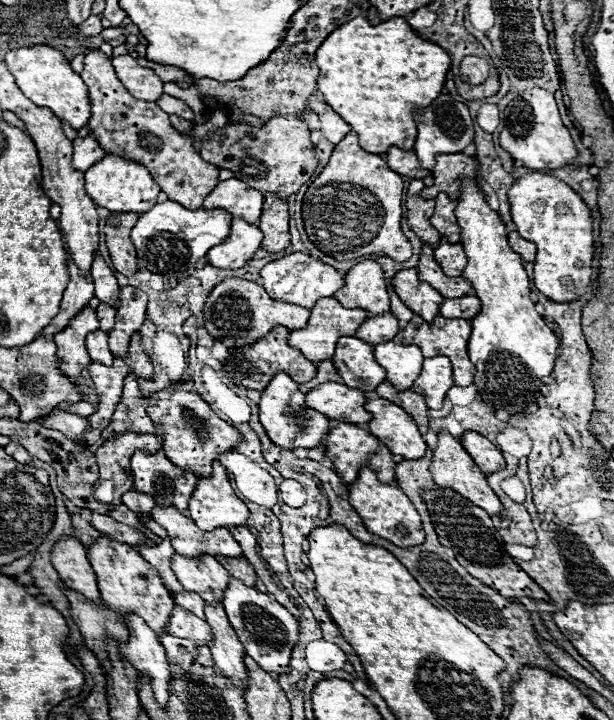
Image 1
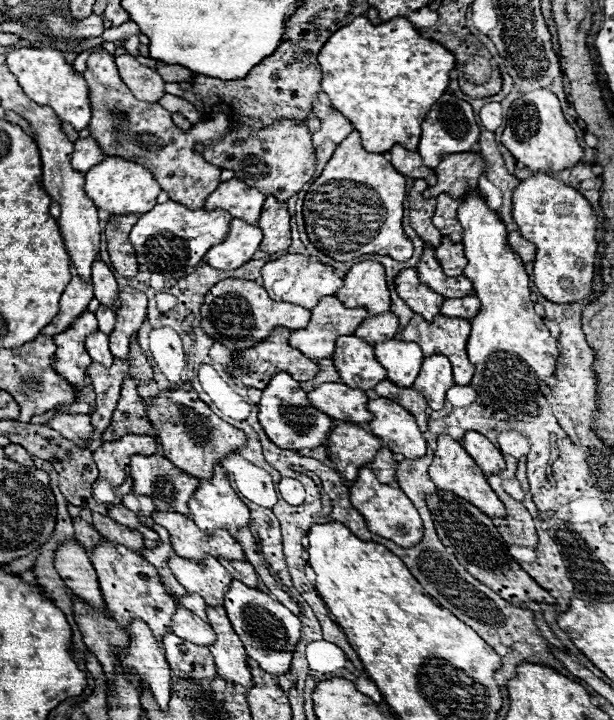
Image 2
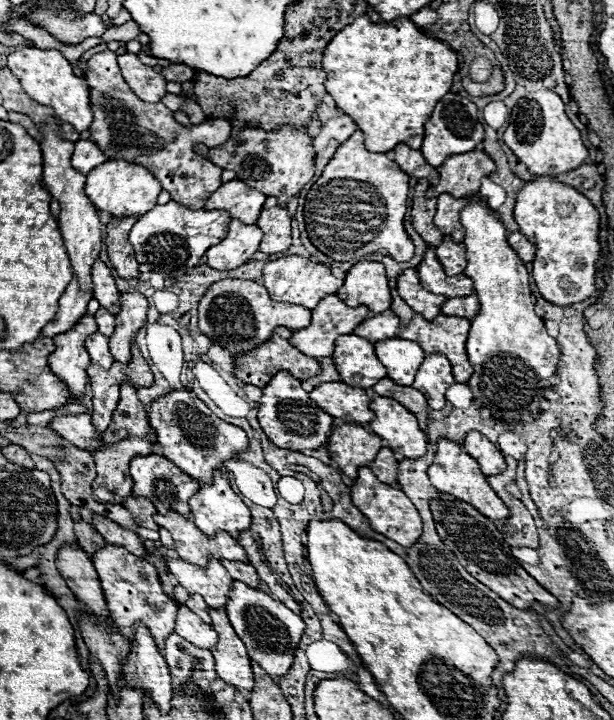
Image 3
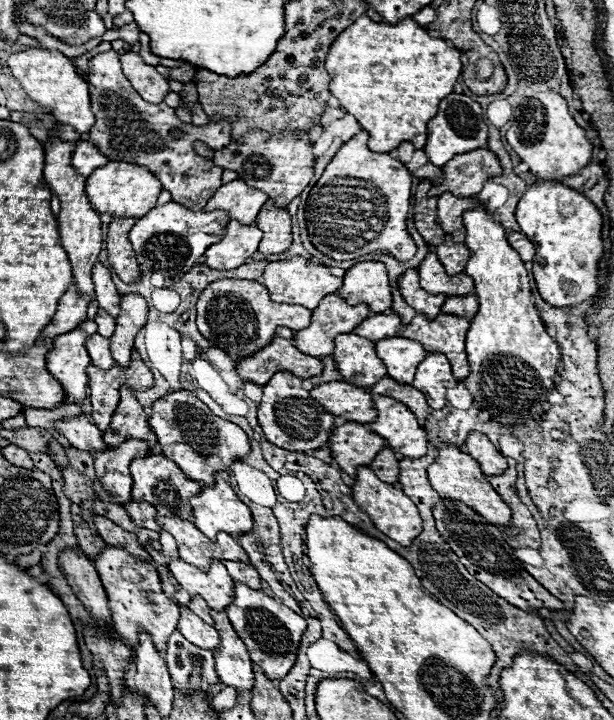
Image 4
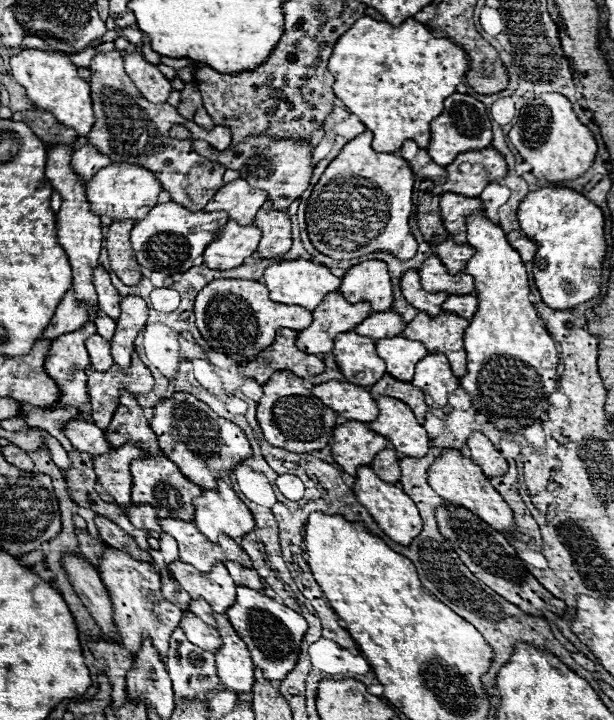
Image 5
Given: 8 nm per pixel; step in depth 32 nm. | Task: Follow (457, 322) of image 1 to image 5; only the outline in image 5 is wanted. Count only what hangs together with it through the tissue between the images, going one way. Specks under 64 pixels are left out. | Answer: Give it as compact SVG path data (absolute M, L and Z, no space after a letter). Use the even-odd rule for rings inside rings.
M420 312L402 332L404 338L418 340L428 352L442 352L448 356L452 372L456 378L466 374L466 354L464 354L464 332L470 326L466 318L442 312L434 318Z

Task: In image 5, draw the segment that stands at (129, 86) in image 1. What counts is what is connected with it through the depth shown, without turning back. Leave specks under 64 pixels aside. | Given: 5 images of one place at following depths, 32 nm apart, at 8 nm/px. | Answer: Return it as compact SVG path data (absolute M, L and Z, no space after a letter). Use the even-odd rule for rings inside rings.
M124 54L122 60L126 74L132 78L134 86L148 102L152 104L166 102L168 94L172 92L172 86L170 80L164 78L154 64L148 64L140 54Z

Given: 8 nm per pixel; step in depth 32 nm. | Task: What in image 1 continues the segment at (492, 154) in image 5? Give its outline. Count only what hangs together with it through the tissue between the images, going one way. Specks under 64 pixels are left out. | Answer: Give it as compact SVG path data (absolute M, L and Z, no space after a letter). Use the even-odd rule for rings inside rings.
M440 154L436 156L436 166L432 168L434 184L420 192L422 198L434 198L436 194L444 192L448 198L458 198L458 180L468 176L472 180L478 178L478 162L476 158L468 158L462 154Z

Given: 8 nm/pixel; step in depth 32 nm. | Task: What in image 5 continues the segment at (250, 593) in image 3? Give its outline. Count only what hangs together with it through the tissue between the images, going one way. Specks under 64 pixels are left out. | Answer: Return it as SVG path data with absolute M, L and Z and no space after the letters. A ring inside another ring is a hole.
M236 586L236 602L228 608L226 614L238 636L246 642L252 654L252 662L264 672L264 676L268 680L284 680L284 676L294 668L298 660L300 642L308 630L306 620L288 606L278 604L262 592L246 586Z

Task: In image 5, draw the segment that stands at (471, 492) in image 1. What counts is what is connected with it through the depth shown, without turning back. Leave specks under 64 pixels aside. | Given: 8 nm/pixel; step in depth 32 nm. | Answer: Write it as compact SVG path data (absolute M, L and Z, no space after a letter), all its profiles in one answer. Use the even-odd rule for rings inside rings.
M454 448L442 450L436 462L428 468L428 482L444 500L472 510L476 516L484 518L484 522L488 522L490 526L496 526L496 530L500 532L512 530L512 510L500 498L500 494L492 488L488 478L482 474L480 466L476 466L472 458L464 456L460 450L454 450Z

